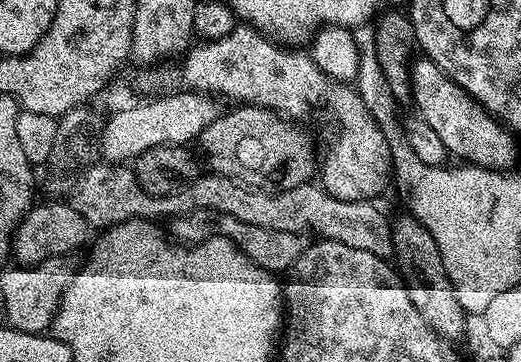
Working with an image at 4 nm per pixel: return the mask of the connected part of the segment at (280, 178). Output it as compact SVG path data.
M254 104L234 106L231 112L223 111L196 138L196 144L202 147L206 160L210 163L209 171L220 176L230 176L251 184L254 188L265 188L267 192L292 190L292 186L309 184L316 176L316 152L310 136L301 123L287 117L279 116L277 112L267 108L257 108Z

